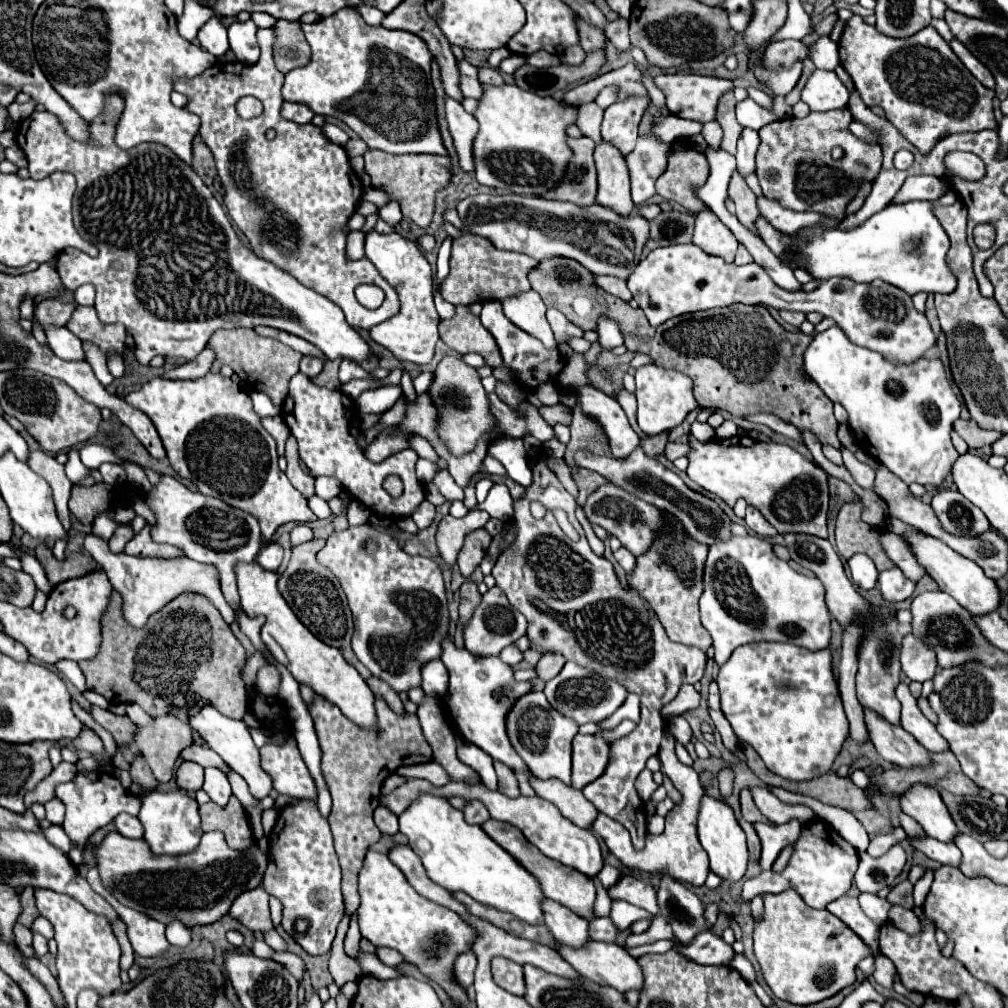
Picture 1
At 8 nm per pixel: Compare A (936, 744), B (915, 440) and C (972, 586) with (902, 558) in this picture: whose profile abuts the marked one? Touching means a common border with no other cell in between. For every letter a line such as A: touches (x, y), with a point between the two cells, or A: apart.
A: apart
B: apart
C: touches (914, 553)

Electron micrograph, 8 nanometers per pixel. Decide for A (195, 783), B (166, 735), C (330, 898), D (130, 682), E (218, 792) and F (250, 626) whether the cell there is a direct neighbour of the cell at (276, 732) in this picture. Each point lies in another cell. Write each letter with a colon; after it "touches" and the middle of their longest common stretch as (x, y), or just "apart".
A: apart
B: apart
C: touches (307, 799)
D: touches (240, 674)
E: apart
F: touches (262, 652)

